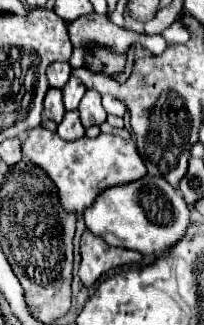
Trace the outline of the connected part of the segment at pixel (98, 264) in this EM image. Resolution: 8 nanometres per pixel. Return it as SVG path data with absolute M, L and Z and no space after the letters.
M88 230L82 234L80 240L80 256L82 260L80 260L78 276L84 286L92 286L108 270L142 262L140 252L108 246L100 236L94 236Z

